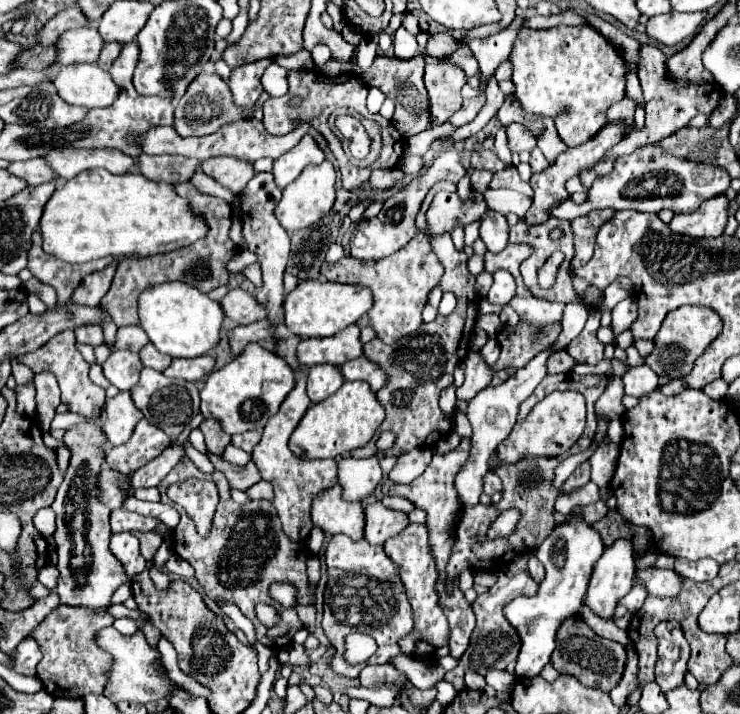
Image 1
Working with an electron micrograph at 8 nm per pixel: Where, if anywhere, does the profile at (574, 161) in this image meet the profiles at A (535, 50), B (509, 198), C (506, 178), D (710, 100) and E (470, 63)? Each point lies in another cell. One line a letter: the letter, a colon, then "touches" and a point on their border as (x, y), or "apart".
A: touches (590, 138)
B: touches (527, 209)
C: touches (532, 190)
D: touches (615, 145)
E: apart

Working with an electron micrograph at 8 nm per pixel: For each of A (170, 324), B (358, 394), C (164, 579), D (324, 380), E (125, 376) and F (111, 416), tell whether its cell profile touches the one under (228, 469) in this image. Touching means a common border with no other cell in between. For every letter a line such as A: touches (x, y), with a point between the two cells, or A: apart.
A: apart
B: apart
C: apart
D: apart
E: apart
F: apart

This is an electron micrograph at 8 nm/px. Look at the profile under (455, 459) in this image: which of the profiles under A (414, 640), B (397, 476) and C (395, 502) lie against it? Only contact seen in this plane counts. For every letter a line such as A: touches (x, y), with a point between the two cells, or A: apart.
A: touches (429, 540)
B: touches (416, 478)
C: touches (403, 497)

